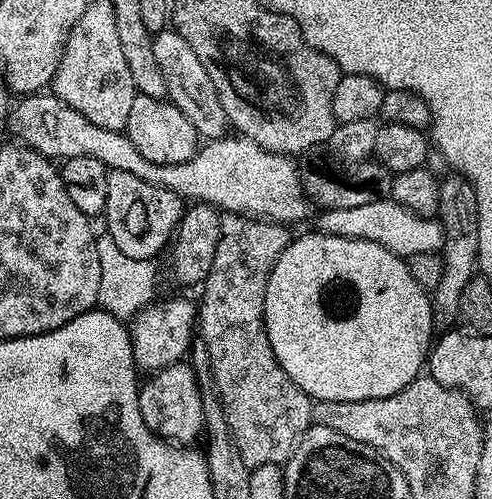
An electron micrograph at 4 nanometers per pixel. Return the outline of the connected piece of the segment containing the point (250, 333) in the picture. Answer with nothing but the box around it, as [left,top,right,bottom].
[198,212,314,470]

